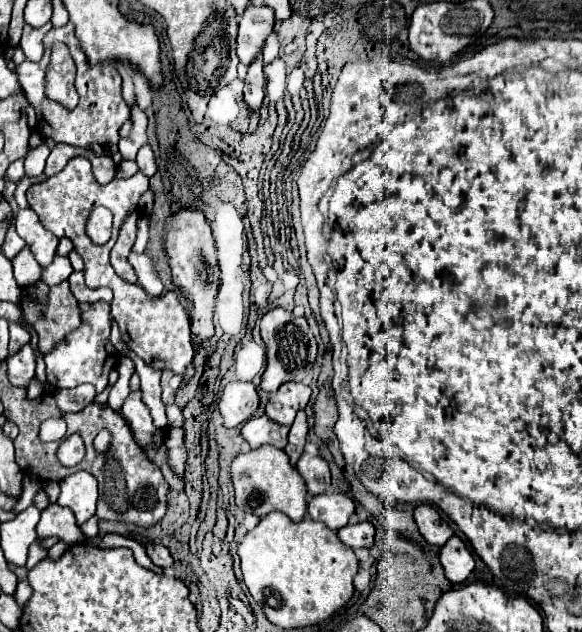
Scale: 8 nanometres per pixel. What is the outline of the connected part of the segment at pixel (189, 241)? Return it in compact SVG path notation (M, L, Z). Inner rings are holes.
M174 213L170 217L170 227L166 231L166 251L172 267L172 281L180 293L188 299L190 323L192 323L192 345L210 339L214 335L212 309L218 293L218 259L212 231L204 219L204 213ZM192 215L192 217L190 217Z

